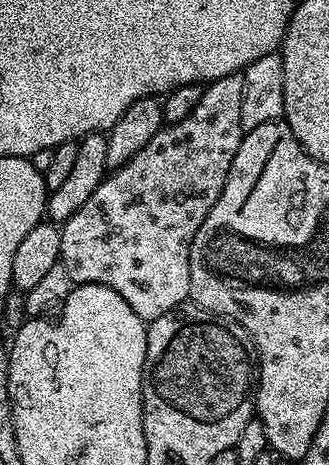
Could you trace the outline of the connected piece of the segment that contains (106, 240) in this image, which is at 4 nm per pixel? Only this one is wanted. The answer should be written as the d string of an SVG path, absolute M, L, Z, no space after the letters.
M233 73L209 82L202 90L202 98L196 111L192 111L192 115L188 115L188 119L180 119L180 123L172 123L171 125L163 124L162 130L156 135L152 135L152 139L148 139L148 143L144 143L144 147L140 147L140 151L136 151L136 155L132 155L132 159L128 163L124 163L119 169L107 172L100 187L96 187L96 191L92 191L88 203L84 203L84 207L80 207L80 211L76 211L76 215L72 215L72 219L61 222L60 263L64 267L64 271L68 271L75 286L103 285L104 287L112 287L112 291L116 291L116 295L120 295L120 299L124 299L124 303L128 303L128 307L132 307L132 311L136 311L136 315L140 315L140 319L147 323L154 321L168 311L179 308L189 298L192 239L196 239L196 231L200 231L200 223L204 223L208 211L212 211L216 199L220 199L220 191L224 191L224 183L228 179L232 159L242 142L243 129L240 123L240 111L245 91L244 81L242 73Z

